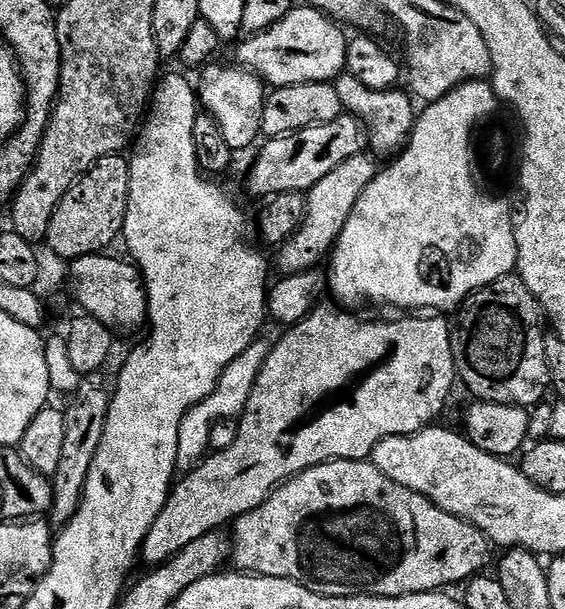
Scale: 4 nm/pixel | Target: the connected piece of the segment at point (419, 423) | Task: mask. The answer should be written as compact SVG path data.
M317 307L313 309L306 319L302 319L287 331L281 332L284 334L281 335L280 342L276 346L273 344L269 348L268 357L264 361L262 371L250 391L250 399L246 403L242 416L239 418L238 435L234 439L234 443L230 443L228 449L222 449L205 456L204 460L195 469L187 470L173 484L158 519L154 519L154 527L150 527L150 531L144 540L142 561L145 561L148 567L164 564L165 561L168 561L174 555L178 555L186 547L190 547L190 543L194 543L194 539L202 539L202 535L214 533L231 526L242 515L254 511L254 507L262 504L272 494L276 486L284 484L285 481L289 481L291 477L296 477L302 471L327 461L363 461L371 458L372 450L376 448L378 443L382 443L391 437L421 433L423 429L429 428L435 422L432 420L447 407L448 396L451 395L452 388L458 385L458 378L456 375L456 360L452 354L452 329L449 322L447 325L440 318L443 316L400 315L397 316L400 317L397 321L370 321L364 323L354 317L344 315L341 308L324 308Z

